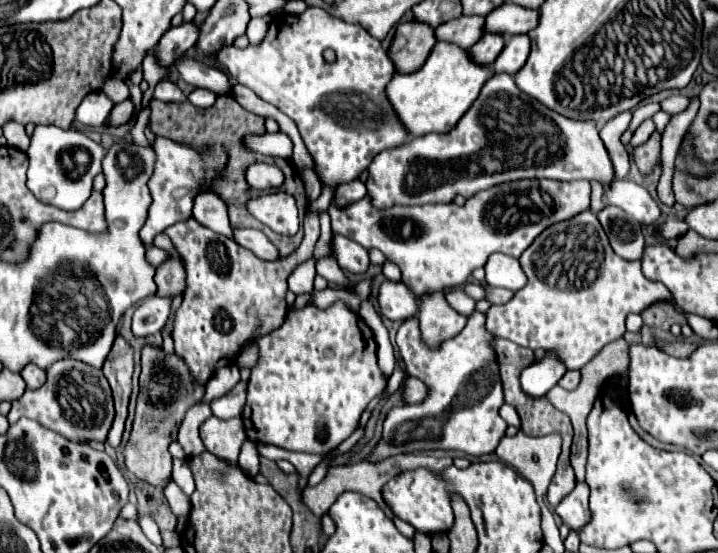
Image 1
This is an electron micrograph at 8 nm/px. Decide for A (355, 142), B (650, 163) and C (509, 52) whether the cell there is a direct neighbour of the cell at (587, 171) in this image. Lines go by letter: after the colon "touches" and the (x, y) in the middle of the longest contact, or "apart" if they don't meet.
A: touches (387, 148)
B: apart
C: touches (505, 72)

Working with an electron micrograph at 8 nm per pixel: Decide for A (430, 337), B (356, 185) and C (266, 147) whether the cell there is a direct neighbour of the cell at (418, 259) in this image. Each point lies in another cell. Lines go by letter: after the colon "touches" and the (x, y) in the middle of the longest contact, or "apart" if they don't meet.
A: touches (431, 292)
B: touches (349, 203)
C: apart

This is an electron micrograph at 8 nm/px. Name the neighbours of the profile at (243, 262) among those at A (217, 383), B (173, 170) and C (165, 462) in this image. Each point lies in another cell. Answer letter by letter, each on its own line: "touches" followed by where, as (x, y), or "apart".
A: touches (216, 370)
B: touches (177, 222)
C: touches (187, 370)

